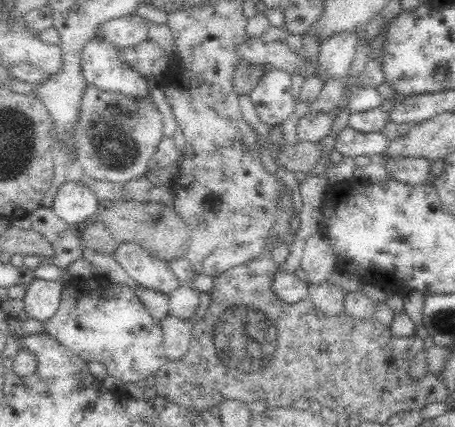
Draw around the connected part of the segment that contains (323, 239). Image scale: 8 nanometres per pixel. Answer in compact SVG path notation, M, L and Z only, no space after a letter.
M322 231L314 233L304 242L301 268L308 272L308 283L317 284L334 271L335 254L330 240Z

